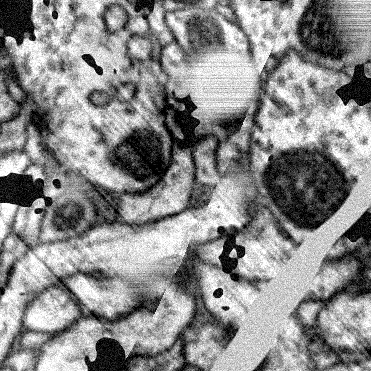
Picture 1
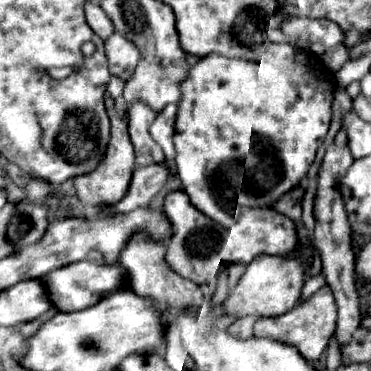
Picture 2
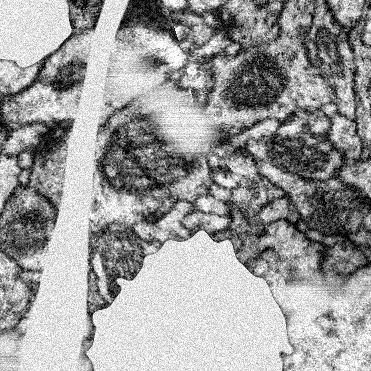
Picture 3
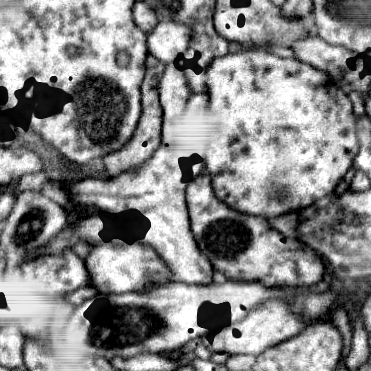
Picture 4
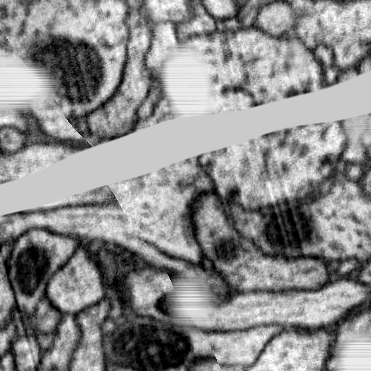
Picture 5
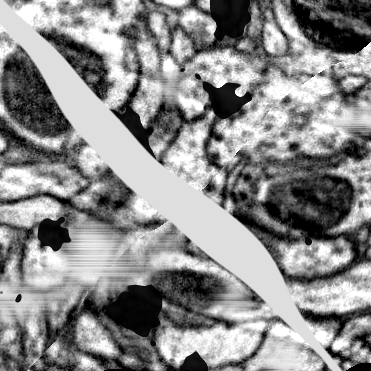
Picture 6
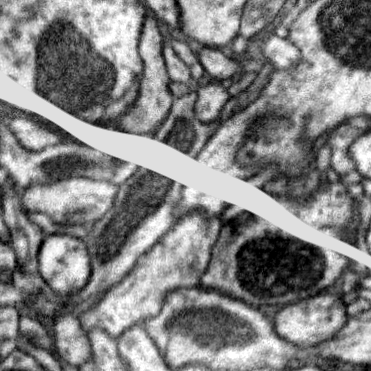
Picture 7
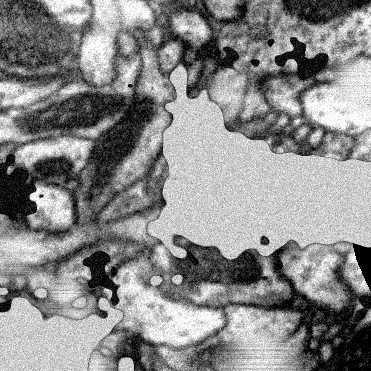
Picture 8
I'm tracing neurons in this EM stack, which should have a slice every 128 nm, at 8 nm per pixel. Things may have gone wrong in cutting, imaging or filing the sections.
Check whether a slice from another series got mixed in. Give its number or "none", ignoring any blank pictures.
3

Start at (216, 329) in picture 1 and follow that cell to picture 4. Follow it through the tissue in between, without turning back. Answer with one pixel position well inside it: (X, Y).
(143, 364)

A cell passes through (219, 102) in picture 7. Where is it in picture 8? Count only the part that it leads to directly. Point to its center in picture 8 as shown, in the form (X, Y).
(170, 55)

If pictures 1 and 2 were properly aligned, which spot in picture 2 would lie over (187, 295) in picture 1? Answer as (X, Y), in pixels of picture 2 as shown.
(135, 309)

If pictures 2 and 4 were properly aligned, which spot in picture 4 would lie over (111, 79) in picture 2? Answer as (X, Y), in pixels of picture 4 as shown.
(147, 69)

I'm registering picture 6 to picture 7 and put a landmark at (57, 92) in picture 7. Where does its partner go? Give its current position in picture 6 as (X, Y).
(22, 98)

